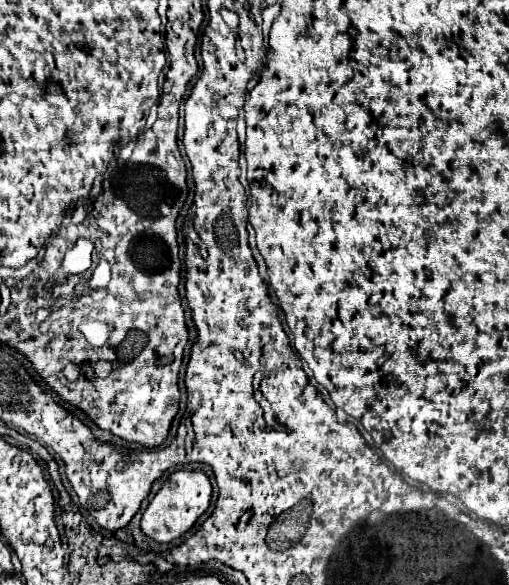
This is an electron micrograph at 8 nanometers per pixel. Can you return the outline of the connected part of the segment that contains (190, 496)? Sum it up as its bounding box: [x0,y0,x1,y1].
[140,470,212,544]

